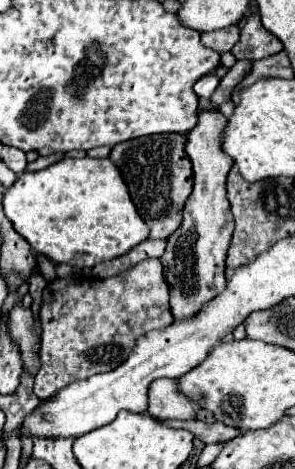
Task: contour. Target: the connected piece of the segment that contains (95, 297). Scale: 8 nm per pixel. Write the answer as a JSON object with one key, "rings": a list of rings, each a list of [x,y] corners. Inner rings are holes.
{"rings":[[[144,259],[106,279],[58,277],[50,281],[42,293],[40,321],[42,367],[34,381],[34,393],[38,399],[48,399],[54,391],[74,381],[120,367],[130,357],[130,351],[134,351],[138,337],[172,323],[162,263],[160,259]]]}

